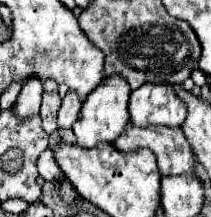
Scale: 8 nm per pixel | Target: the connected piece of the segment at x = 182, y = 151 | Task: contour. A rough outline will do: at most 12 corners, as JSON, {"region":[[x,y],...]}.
{"region":[[128,124],[120,152],[148,148],[160,174],[194,172],[182,128]]}

